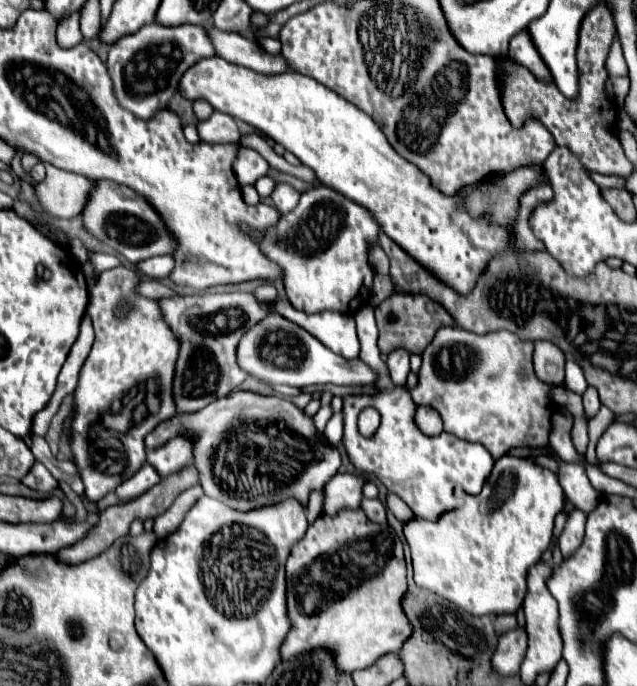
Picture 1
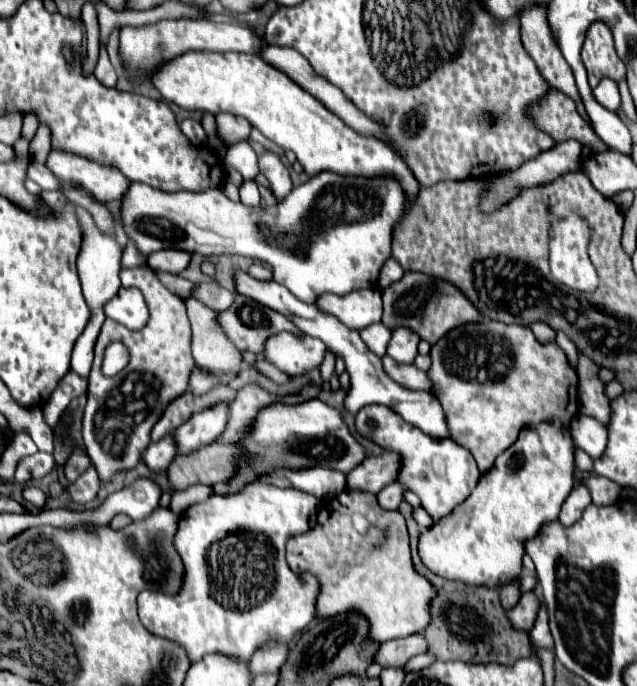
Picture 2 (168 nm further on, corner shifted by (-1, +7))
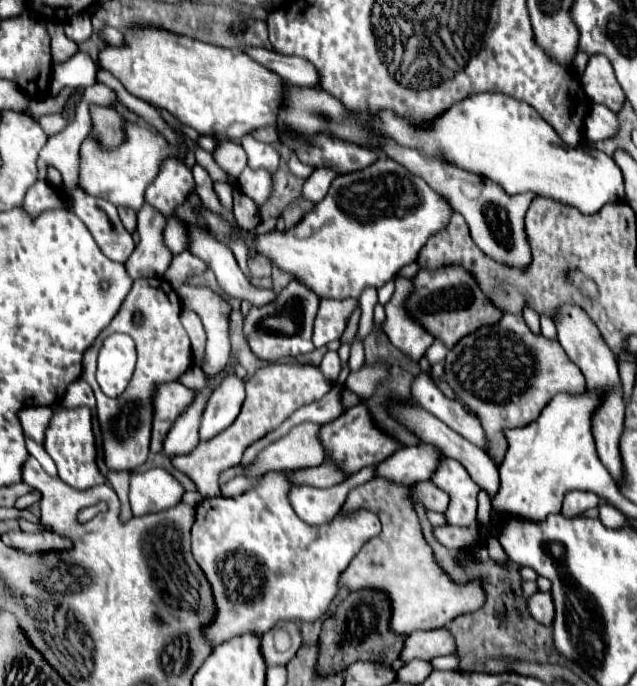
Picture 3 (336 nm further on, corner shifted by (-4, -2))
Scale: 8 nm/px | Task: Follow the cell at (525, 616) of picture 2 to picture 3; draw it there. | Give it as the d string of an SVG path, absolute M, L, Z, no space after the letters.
M540 591L534 593L534 595L528 599L528 611L530 611L530 615L532 615L538 623L550 627L550 625L552 625L552 619L554 619L554 605L552 605L550 593L540 593Z

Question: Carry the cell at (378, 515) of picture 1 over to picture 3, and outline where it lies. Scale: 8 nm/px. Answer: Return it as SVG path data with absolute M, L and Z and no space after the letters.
M430 481L414 485L410 489L410 499L412 499L412 503L422 503L426 509L438 511L438 513L444 513L446 505L448 505L446 493L442 489L438 489L436 485L432 485Z

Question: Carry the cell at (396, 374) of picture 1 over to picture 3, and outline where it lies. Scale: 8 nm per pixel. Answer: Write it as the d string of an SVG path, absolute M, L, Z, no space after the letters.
M402 277L396 279L396 293L392 301L386 305L384 333L400 353L404 353L410 361L418 363L424 357L424 351L432 345L434 337L430 337L430 333L426 333L418 323L406 317L402 303L410 295L410 289L412 289L410 279Z

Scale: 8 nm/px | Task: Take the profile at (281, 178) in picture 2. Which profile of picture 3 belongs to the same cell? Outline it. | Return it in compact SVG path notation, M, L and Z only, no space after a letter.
M244 135L242 137L242 143L240 143L248 155L248 165L252 169L266 169L270 175L276 173L278 165L280 165L280 157L276 153L274 147L266 145L266 143L258 143L258 141L252 141L250 135Z

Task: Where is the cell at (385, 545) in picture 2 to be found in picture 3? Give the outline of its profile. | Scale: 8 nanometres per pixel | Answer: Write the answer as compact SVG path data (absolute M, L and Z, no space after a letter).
M372 479L364 485L358 485L348 493L342 511L354 513L360 509L368 509L378 515L382 533L364 543L360 553L340 575L338 589L370 589L384 593L392 611L390 629L406 637L416 631L446 627L454 617L482 607L482 589L478 589L478 585L456 585L446 577L446 573L442 573L442 569L438 569L432 549L422 537L414 505L408 499L408 487L400 487L384 479Z

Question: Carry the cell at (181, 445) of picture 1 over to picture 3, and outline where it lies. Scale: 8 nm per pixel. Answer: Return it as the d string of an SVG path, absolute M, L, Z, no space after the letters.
M226 377L220 387L208 397L202 423L200 423L200 441L210 441L224 429L228 429L240 413L244 403L244 383L238 377Z

